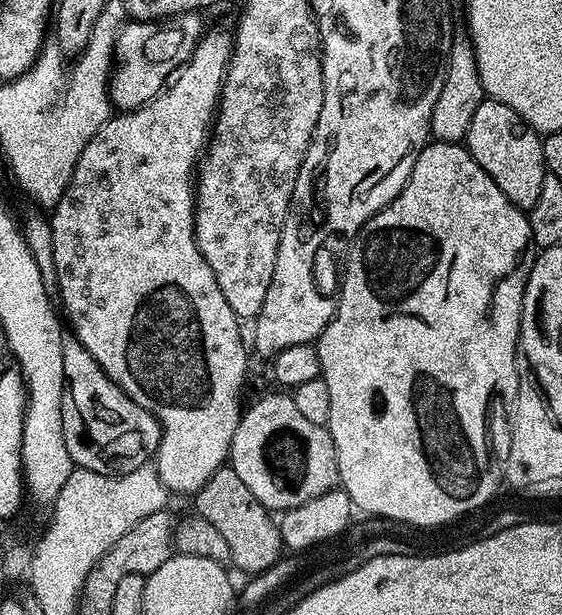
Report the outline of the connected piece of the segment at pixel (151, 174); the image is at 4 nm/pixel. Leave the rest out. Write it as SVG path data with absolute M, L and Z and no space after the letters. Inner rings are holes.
M209 32L198 42L193 57L184 61L183 67L172 77L168 87L158 92L154 100L148 100L142 108L110 115L109 121L95 133L91 142L87 142L87 146L79 154L77 165L70 171L69 184L61 193L59 202L52 205L53 216L51 215L49 220L51 238L54 240L54 269L57 272L55 292L56 295L57 292L61 295L61 304L65 307L64 319L67 324L69 319L69 324L73 327L72 335L86 348L88 354L91 354L110 379L161 424L162 438L155 455L155 467L170 493L196 494L207 482L207 478L215 474L215 470L226 467L229 447L235 438L235 430L239 426L243 411L241 387L244 386L245 375L249 372L249 356L245 353L244 342L241 341L242 325L231 306L227 306L227 298L223 298L223 290L219 290L219 282L215 282L215 274L211 274L211 266L207 266L193 233L195 165L207 147L221 99L221 86L225 83L225 71L229 69L229 60L232 57L233 36L225 32Z

